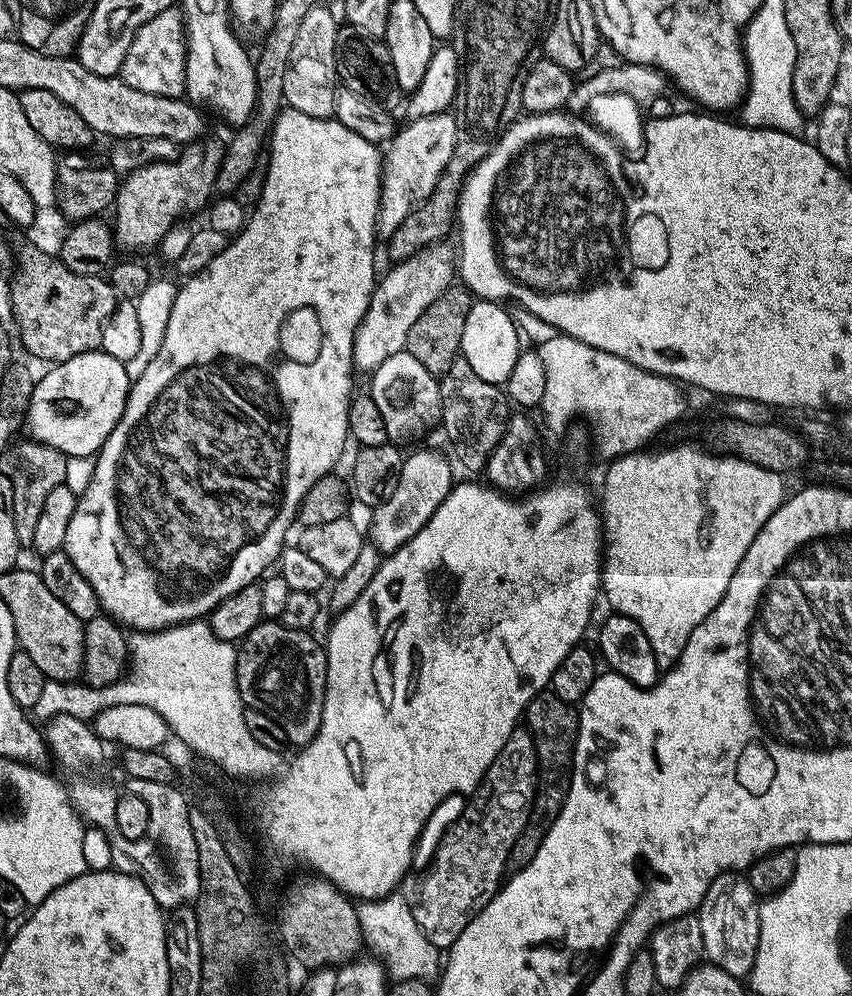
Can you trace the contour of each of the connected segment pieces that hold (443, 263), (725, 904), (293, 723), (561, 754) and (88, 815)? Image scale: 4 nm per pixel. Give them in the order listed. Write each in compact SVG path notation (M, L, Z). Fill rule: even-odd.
M433 242L419 252L404 260L393 263L388 273L377 279L375 288L368 297L368 308L361 315L360 324L354 334L352 343L352 363L365 374L371 374L376 368L390 358L390 354L398 354L406 349L406 334L410 334L410 326L420 315L437 300L443 292L447 292L454 280L454 260L448 257L444 248Z
M723 872L710 882L710 890L706 890L706 898L702 898L698 909L707 963L717 964L731 976L747 977L758 950L760 906L758 893L750 886L747 875Z
M285 627L279 631L280 636L261 650L248 677L238 679L238 690L247 707L270 714L282 726L289 745L303 746L315 738L322 722L328 654L325 645L311 636L311 631Z
M551 690L537 692L536 697L526 709L526 727L532 734L536 747L536 762L538 765L538 783L536 797L528 810L528 821L518 834L514 846L508 855L508 868L515 870L524 868L538 854L538 846L546 834L546 830L554 822L554 818L562 810L564 795L568 793L568 781L572 766L572 755L576 749L576 735L580 725L579 711L571 703L558 698Z
M60 714L53 716L46 726L45 741L53 757L58 757L61 764L72 770L77 780L67 785L68 797L75 810L85 823L107 832L112 846L112 865L119 871L139 875L140 860L136 860L136 852L128 852L128 848L136 848L135 840L127 840L118 830L116 806L120 797L119 790L104 778L92 778L88 767L96 765L104 756L103 739L95 732L95 727L87 720L76 715Z

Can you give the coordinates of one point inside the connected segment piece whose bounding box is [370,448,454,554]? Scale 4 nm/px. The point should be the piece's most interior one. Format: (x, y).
(426, 477)

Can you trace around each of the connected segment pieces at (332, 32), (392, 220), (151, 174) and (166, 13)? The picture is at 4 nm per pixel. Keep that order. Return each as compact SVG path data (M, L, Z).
M317 6L312 8L302 24L298 26L298 34L294 37L294 46L290 49L290 62L286 66L286 82L284 83L284 104L294 110L302 110L302 114L310 114L310 118L329 119L334 110L334 98L338 87L336 75L336 29L338 21L328 8Z
M432 110L417 116L420 117L410 121L401 132L399 129L387 141L382 152L378 224L388 234L395 231L417 201L427 198L456 149L458 129L451 111Z
M208 139L187 145L175 160L159 160L147 164L127 173L119 181L114 203L114 235L121 249L155 249L166 230L170 230L173 224L181 223L183 216L180 215L183 212L191 208L203 209L213 199L225 145Z
M173 6L162 10L162 14L154 14L150 22L146 22L132 35L130 50L126 50L126 58L118 73L121 80L126 81L136 90L146 90L148 94L159 96L185 95L184 71L186 70L186 31L185 17L179 7Z

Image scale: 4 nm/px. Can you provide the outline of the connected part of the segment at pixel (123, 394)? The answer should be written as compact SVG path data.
M87 352L78 354L69 360L59 361L48 373L37 379L36 389L32 395L32 401L28 404L26 421L28 420L28 432L37 444L49 444L63 452L65 456L91 456L95 457L100 447L110 438L114 426L122 418L124 408L128 405L128 389L130 381L126 370L125 361L118 358L110 358L110 354L101 352Z

